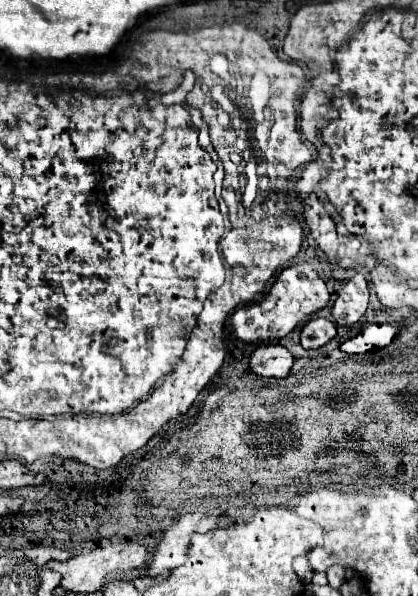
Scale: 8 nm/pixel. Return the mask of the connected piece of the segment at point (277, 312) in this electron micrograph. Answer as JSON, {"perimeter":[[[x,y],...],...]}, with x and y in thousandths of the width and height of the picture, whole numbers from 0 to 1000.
{"perimeter":[[[737,441],[699,445],[679,451],[656,482],[646,485],[641,498],[627,502],[622,508],[574,515],[555,529],[555,552],[574,572],[584,576],[641,576],[651,569],[675,569],[684,565],[732,529],[746,529],[766,518],[775,518],[789,505],[789,492],[780,475],[766,468],[766,461],[746,451]]]}

